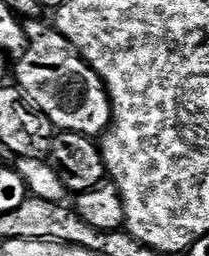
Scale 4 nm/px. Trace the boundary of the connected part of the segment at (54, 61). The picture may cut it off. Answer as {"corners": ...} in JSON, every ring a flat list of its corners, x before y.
{"corners":[[29,22,24,27,27,42,33,40,33,48,27,46,24,50,29,56,29,64,19,64,19,87,29,99,29,103,52,122,54,129,94,138,104,136,106,128,113,120,113,104,109,101,109,92,105,89,105,83,99,78,99,74,95,74,93,67,73,49,71,42,67,42,63,34,57,32,52,23,47,22,44,28,40,28,37,22]]}

